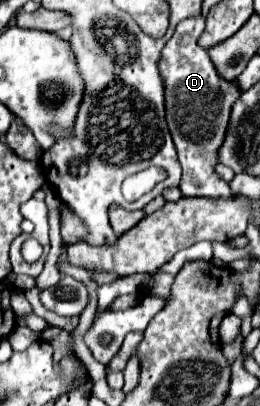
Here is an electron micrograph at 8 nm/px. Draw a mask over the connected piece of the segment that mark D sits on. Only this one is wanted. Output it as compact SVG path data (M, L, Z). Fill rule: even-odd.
M188 18L176 26L174 36L162 50L160 58L160 74L166 84L166 120L172 134L172 140L178 148L178 160L182 164L182 180L180 190L182 196L232 196L230 186L216 174L216 166L220 164L216 152L220 152L220 144L224 144L224 136L228 130L228 120L232 112L232 104L240 98L238 84L224 80L210 56L208 50L200 48L198 38L204 32L204 18Z

